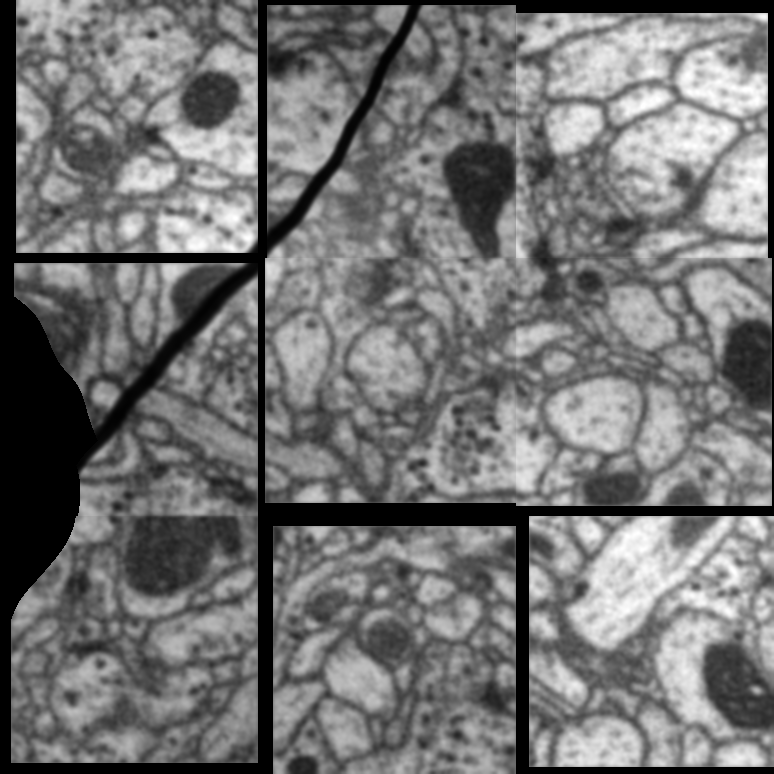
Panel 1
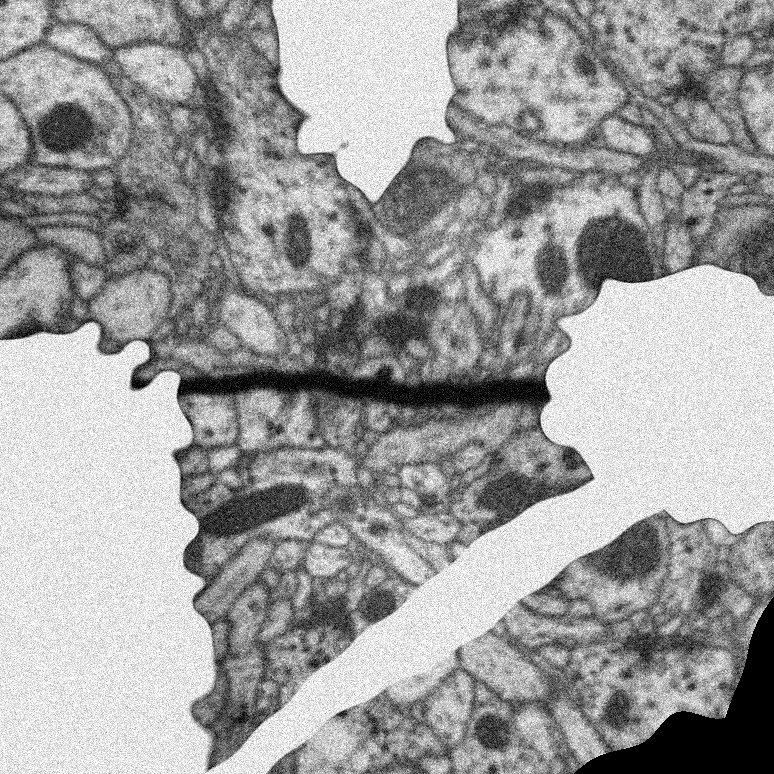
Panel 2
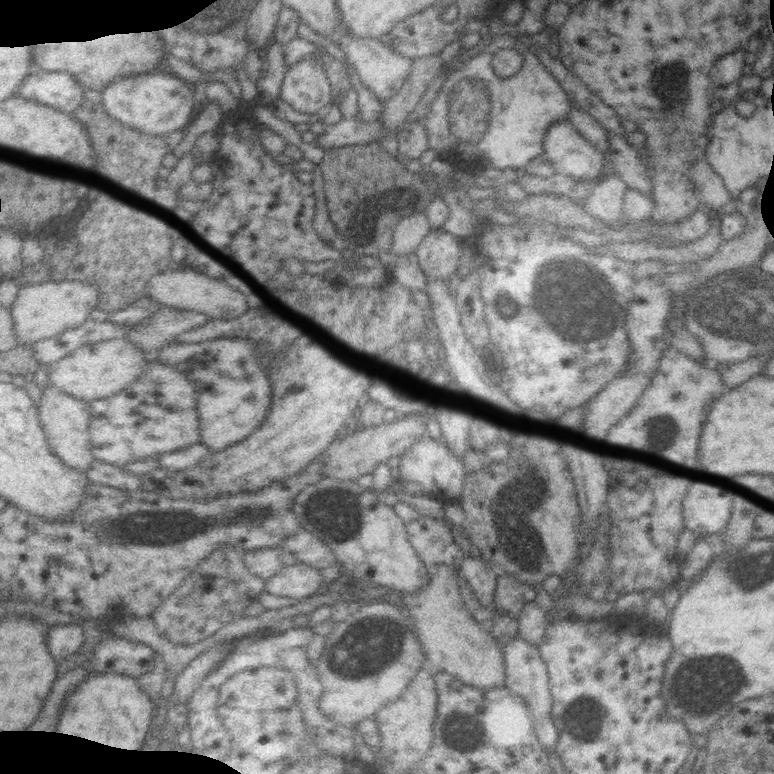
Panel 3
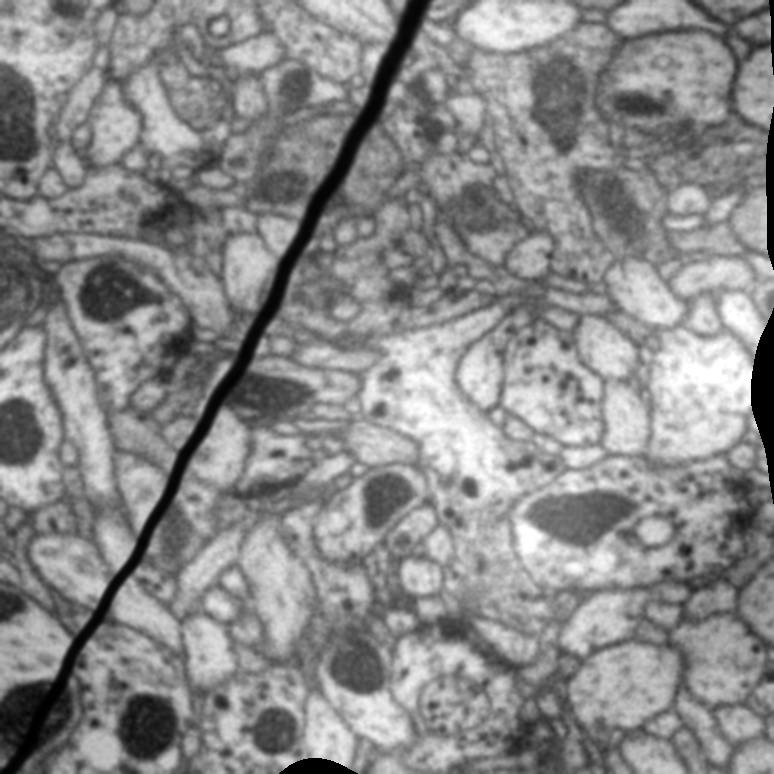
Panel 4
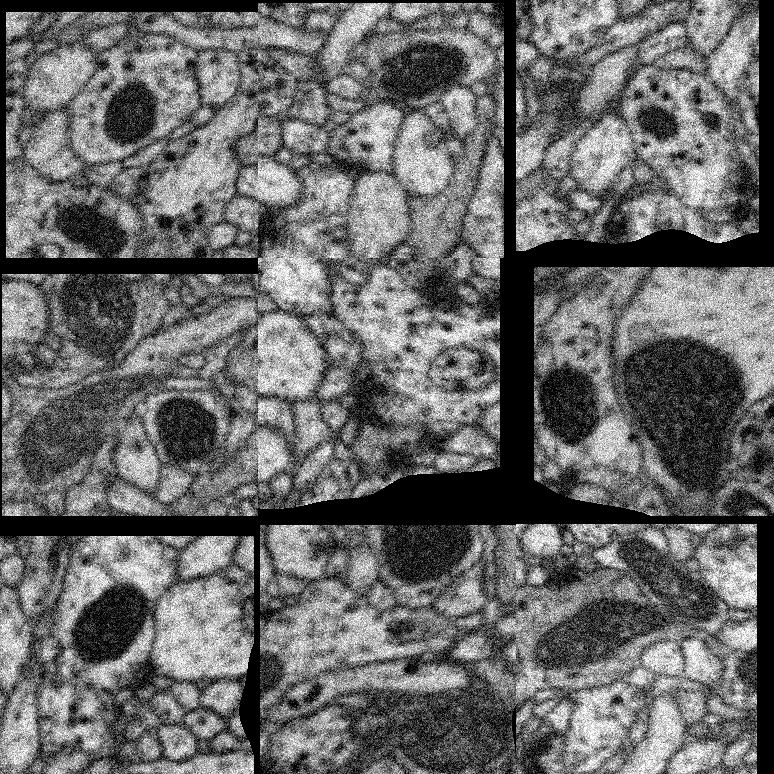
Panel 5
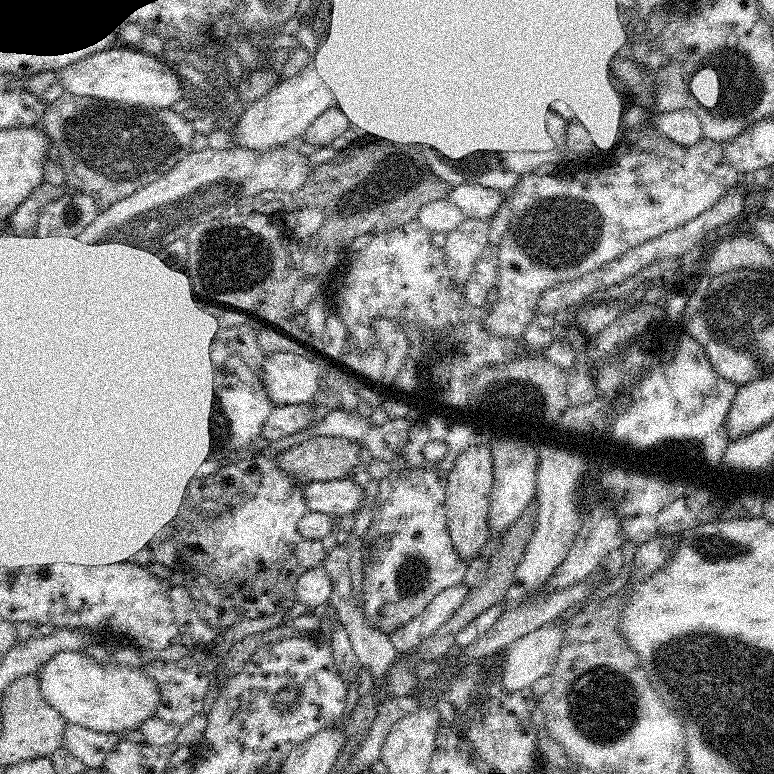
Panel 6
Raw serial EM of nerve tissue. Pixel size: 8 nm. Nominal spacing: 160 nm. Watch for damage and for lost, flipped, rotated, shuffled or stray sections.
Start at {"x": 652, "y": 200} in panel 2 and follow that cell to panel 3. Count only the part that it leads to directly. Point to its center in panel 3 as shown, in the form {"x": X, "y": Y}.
{"x": 606, "y": 204}

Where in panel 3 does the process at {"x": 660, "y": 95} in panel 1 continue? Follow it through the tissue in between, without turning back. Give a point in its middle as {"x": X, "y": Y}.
{"x": 58, "y": 90}

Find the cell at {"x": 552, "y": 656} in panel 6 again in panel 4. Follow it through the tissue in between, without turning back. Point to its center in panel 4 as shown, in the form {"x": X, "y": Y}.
{"x": 131, "y": 605}

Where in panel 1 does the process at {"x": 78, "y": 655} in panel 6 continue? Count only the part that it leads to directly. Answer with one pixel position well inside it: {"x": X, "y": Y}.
{"x": 603, "y": 753}

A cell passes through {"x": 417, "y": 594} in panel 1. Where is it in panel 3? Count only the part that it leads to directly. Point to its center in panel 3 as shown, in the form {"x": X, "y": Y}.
{"x": 308, "y": 549}

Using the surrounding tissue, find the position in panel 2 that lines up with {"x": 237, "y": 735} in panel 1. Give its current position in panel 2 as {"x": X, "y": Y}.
{"x": 556, "y": 727}

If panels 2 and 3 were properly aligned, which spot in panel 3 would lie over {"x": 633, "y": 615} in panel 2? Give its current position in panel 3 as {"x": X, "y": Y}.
{"x": 607, "y": 604}

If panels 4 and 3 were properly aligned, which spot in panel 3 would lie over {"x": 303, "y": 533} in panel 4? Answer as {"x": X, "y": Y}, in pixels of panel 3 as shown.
{"x": 406, "y": 541}

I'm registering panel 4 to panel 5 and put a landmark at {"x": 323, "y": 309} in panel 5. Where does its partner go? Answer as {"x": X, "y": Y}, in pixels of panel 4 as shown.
{"x": 587, "y": 638}

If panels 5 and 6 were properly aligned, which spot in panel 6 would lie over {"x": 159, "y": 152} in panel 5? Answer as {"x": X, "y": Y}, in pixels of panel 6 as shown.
{"x": 233, "y": 462}

